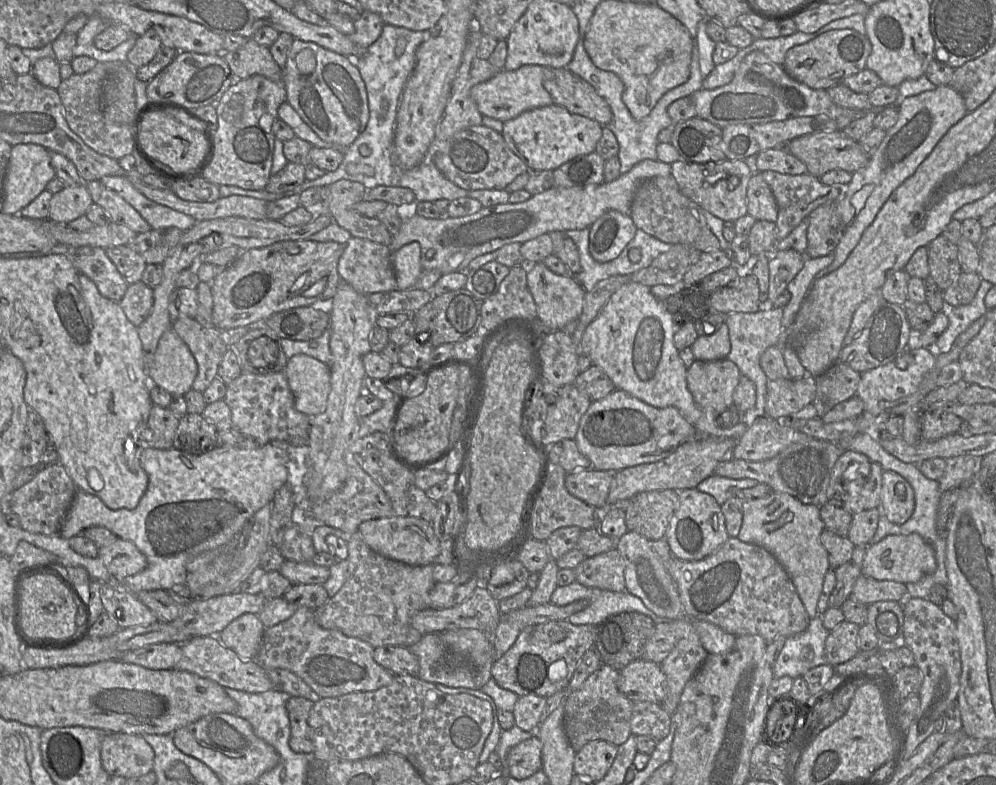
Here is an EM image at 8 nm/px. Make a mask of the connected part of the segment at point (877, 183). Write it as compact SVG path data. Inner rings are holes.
M938 86L935 90L925 91L905 98L899 109L899 118L891 127L878 149L870 156L868 164L852 173L851 181L843 188L843 194L836 201L839 223L842 225L842 236L834 250L833 262L815 275L815 280L839 268L859 243L865 229L874 221L877 213L893 193L908 177L910 177L932 152L947 131L968 113L963 97L951 86Z

